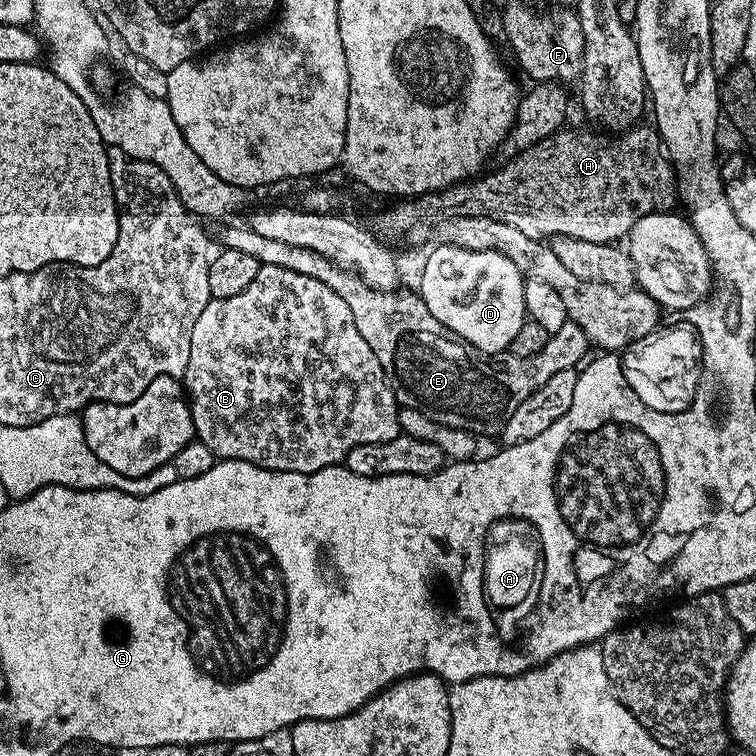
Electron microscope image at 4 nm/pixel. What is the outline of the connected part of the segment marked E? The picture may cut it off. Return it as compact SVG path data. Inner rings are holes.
M243 223L242 225L226 225L220 232L220 240L219 243L225 248L243 250L244 253L258 258L260 265L282 266L282 270L294 270L294 274L306 274L330 286L330 290L334 290L334 294L338 294L338 298L342 298L346 301L346 306L350 306L350 314L354 314L354 323L362 333L362 338L370 342L370 350L374 350L378 362L382 362L384 376L392 385L392 393L396 395L397 405L400 408L418 410L426 414L426 418L434 418L434 422L442 422L442 426L466 430L477 438L492 436L495 432L497 435L510 418L510 414L514 414L514 410L518 410L518 406L522 406L522 402L526 402L526 398L530 398L534 390L546 385L546 380L560 370L576 368L589 355L587 352L590 351L590 345L586 334L582 334L582 326L578 326L570 319L564 323L562 330L551 333L546 346L542 346L542 350L538 350L538 354L530 358L479 352L477 348L471 348L465 340L458 339L449 328L442 326L442 322L438 322L438 318L434 318L434 314L430 314L430 310L426 310L426 302L420 297L419 291L383 292L372 289L357 274L339 268L334 262L328 261L314 250L286 245L275 239L262 238Z

